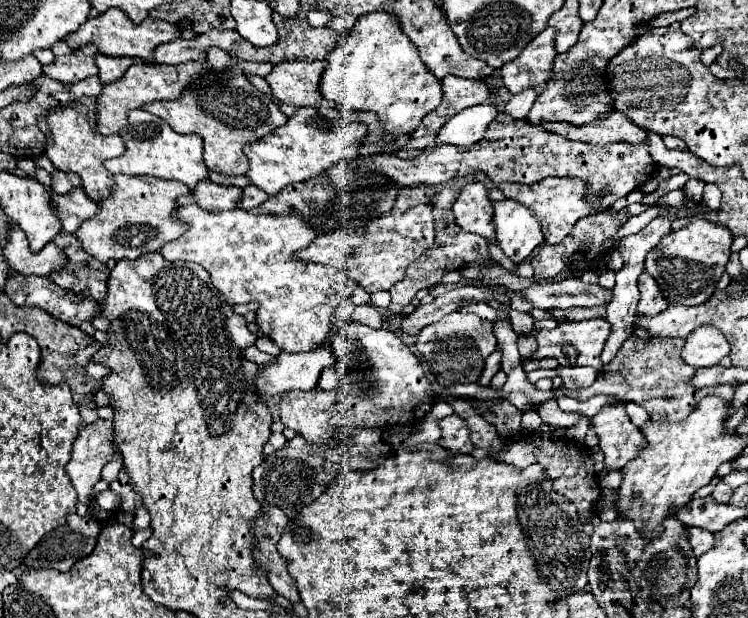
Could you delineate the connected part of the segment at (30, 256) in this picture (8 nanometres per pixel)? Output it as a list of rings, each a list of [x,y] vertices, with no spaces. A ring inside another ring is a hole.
[[[11,226],[11,240],[9,240],[7,248],[3,248],[3,252],[5,252],[7,266],[19,274],[49,276],[67,266],[67,256],[63,252],[59,252],[59,248],[53,242],[47,244],[37,254],[29,252],[27,238],[15,226]]]

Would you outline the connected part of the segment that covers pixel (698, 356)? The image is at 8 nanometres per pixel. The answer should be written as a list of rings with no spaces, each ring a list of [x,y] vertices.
[[[713,326],[697,328],[691,336],[687,336],[687,342],[681,352],[683,360],[695,368],[715,366],[727,354],[729,354],[729,344],[725,336]]]

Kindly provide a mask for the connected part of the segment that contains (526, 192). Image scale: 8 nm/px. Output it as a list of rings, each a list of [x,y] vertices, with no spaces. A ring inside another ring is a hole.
[[[547,178],[535,184],[513,184],[513,182],[503,182],[499,184],[499,190],[505,194],[505,198],[513,198],[519,200],[521,204],[525,204],[527,208],[531,208],[535,212],[535,216],[541,222],[543,234],[545,234],[545,242],[547,244],[559,244],[569,232],[571,228],[577,224],[577,220],[589,216],[591,212],[601,212],[601,206],[591,206],[591,202],[587,202],[587,182],[579,180],[579,178]]]

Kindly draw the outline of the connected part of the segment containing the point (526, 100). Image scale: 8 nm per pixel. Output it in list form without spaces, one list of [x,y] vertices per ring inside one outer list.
[[[527,88],[527,90],[519,92],[519,94],[513,94],[511,100],[505,104],[503,112],[511,114],[513,118],[525,118],[527,112],[531,110],[531,104],[535,102],[535,98],[537,98],[537,94],[531,88]]]

